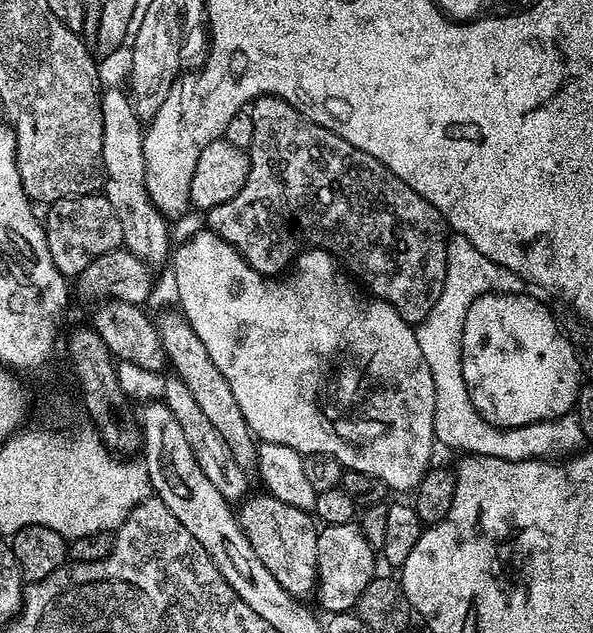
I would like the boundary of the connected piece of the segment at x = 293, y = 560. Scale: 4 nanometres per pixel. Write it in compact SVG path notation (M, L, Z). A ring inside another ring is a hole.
M266 492L252 493L244 497L237 506L237 517L240 528L249 538L249 544L253 544L253 552L261 559L261 564L269 568L269 573L275 577L277 584L285 588L294 598L307 600L317 590L317 540L319 530L314 517L307 510L297 508L293 504L285 504L285 500L277 500L272 494Z

